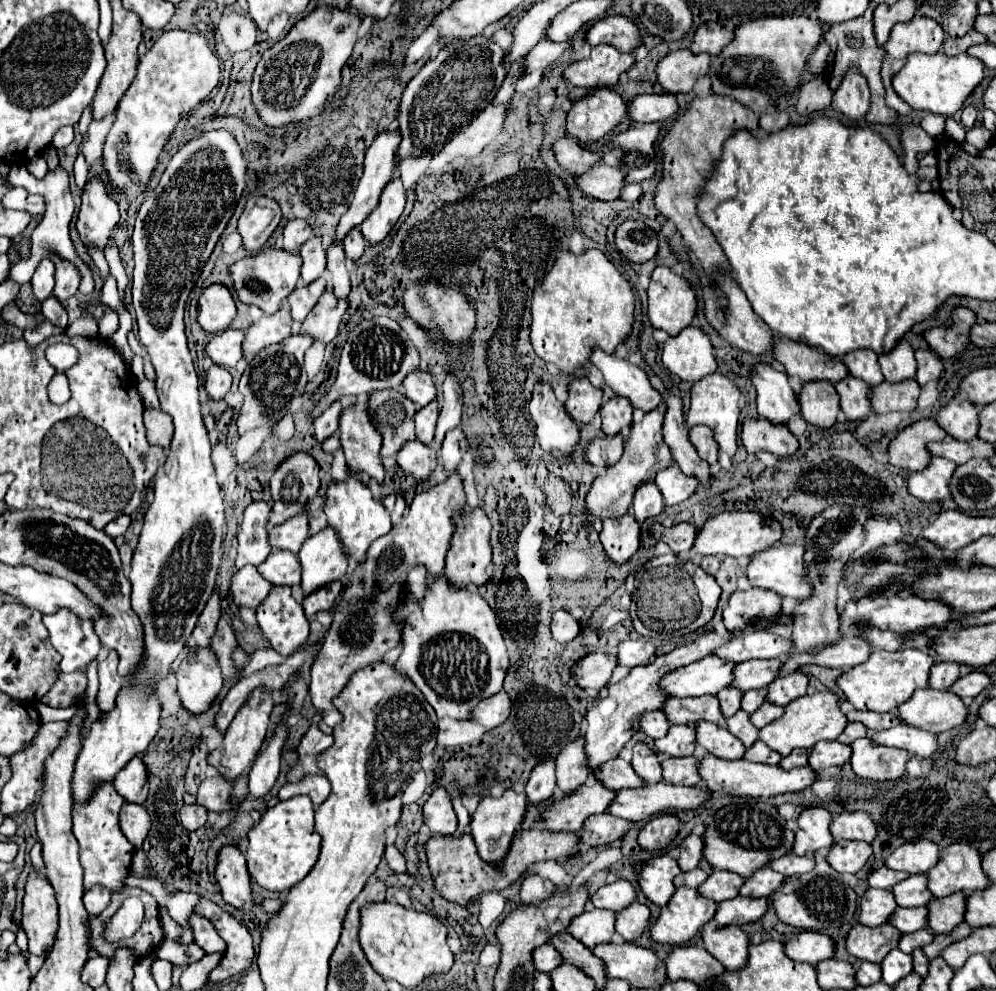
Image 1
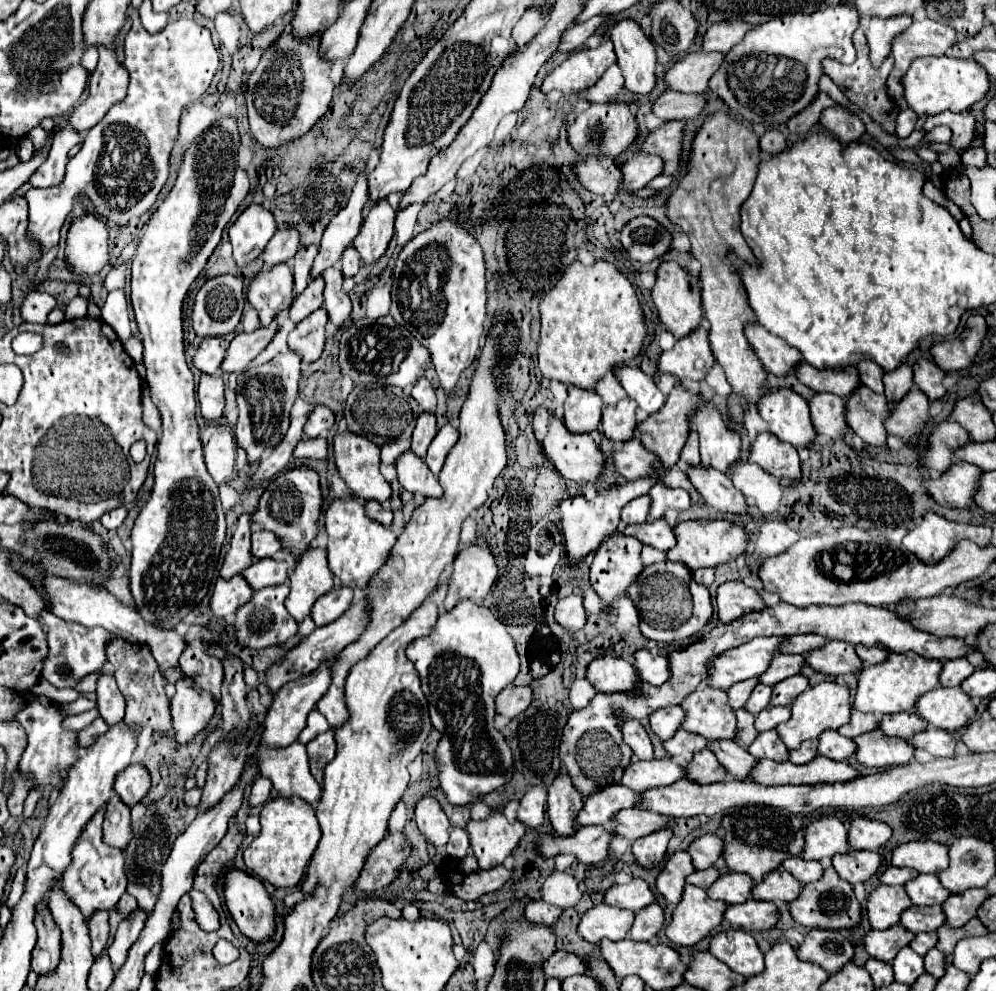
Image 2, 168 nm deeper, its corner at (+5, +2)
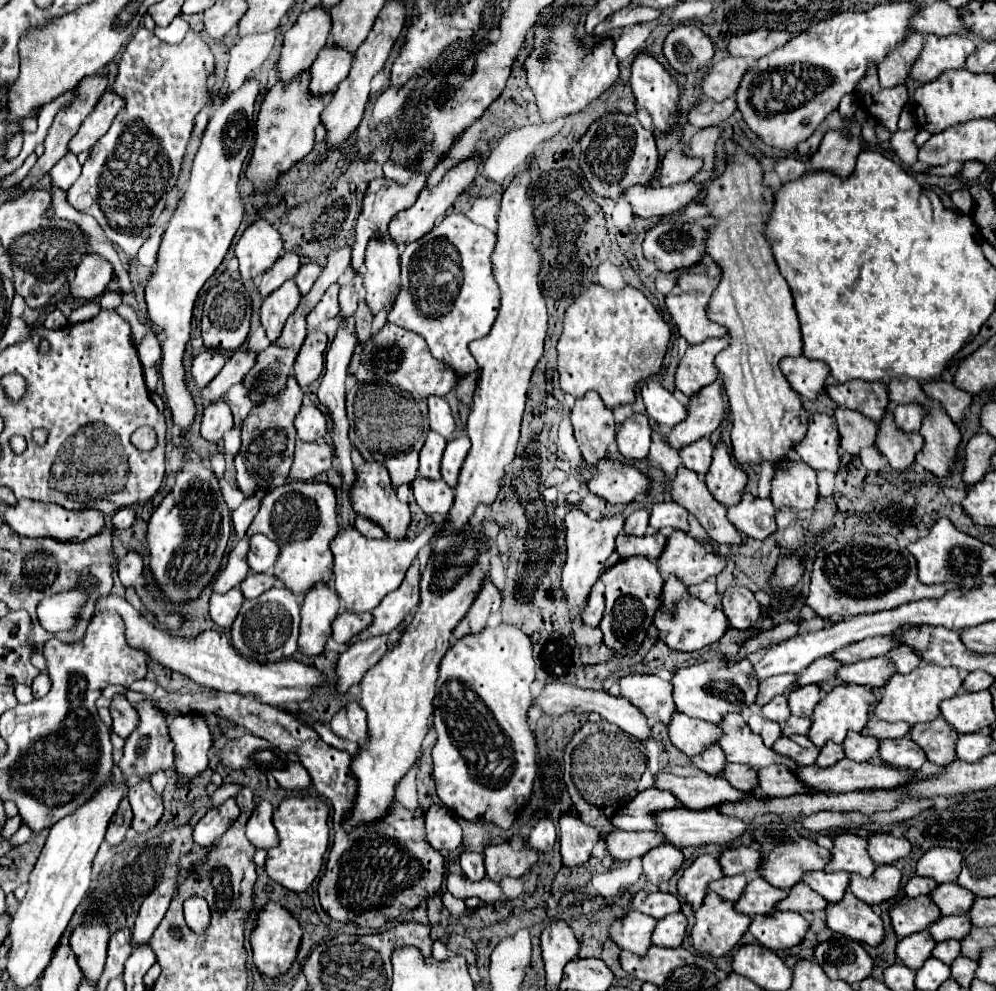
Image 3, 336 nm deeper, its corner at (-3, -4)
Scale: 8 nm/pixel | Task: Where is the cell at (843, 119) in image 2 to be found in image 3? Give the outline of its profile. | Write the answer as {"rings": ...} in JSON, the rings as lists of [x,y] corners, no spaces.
{"rings":[[[830,130],[810,162],[814,170],[828,170],[840,178],[846,178],[854,172],[856,156],[860,152],[860,138],[854,138],[848,132]]]}

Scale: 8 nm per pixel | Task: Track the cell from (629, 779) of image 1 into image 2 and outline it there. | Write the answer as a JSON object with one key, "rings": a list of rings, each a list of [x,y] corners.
{"rings":[[[664,758],[664,760],[652,760],[652,762],[642,762],[642,760],[630,762],[620,782],[624,786],[630,786],[630,790],[644,792],[654,786],[668,786],[680,778],[684,778],[684,768]]]}

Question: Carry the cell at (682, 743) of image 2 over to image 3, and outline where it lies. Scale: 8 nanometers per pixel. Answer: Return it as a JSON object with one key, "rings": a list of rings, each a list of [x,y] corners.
{"rings":[[[710,746],[706,752],[698,754],[692,758],[692,764],[704,772],[710,772],[710,774],[718,774],[722,776],[722,768],[726,766],[726,756],[722,752],[720,746]]]}

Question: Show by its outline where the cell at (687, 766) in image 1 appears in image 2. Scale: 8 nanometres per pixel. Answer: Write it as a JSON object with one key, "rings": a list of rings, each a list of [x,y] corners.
{"rings":[[[704,748],[694,754],[694,758],[686,764],[686,778],[698,784],[712,784],[724,780],[726,770],[724,766],[716,760],[716,756]]]}

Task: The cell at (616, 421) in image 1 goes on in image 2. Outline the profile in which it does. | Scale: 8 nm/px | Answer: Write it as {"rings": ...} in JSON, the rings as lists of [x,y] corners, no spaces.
{"rings":[[[624,398],[614,406],[606,406],[602,410],[604,436],[614,442],[630,440],[636,428],[634,410],[636,410],[636,402],[632,398]]]}

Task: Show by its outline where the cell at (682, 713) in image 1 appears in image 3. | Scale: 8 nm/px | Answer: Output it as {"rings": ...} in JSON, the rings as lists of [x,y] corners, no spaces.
{"rings":[[[728,714],[718,724],[724,730],[722,740],[718,740],[718,746],[726,752],[728,762],[746,764],[750,768],[766,768],[770,764],[782,764],[788,770],[796,772],[798,764],[772,748],[766,748],[762,738],[754,732],[750,732],[748,724],[740,714]]]}

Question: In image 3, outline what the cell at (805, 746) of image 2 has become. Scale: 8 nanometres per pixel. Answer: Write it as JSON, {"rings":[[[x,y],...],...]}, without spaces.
{"rings":[[[828,742],[824,748],[822,748],[822,752],[820,752],[820,756],[818,756],[818,760],[816,760],[816,764],[818,766],[832,766],[832,764],[836,764],[838,760],[842,760],[846,754],[844,754],[844,748],[840,746],[840,744],[834,744],[834,742]]]}

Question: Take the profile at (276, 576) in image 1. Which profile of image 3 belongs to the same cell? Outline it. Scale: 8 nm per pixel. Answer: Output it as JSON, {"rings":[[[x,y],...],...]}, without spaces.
{"rings":[[[248,574],[246,580],[240,584],[240,592],[244,594],[244,598],[258,598],[262,592],[266,592],[268,588],[272,588],[276,582],[276,578],[272,574]]]}

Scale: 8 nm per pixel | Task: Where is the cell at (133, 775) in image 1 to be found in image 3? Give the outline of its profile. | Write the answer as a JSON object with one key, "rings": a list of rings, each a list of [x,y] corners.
{"rings":[[[138,782],[128,792],[130,806],[134,810],[132,828],[138,834],[146,834],[162,818],[162,798],[152,790],[150,782]]]}

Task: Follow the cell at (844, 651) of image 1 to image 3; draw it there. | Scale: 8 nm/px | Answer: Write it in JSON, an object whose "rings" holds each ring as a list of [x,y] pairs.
{"rings":[[[902,644],[902,648],[892,650],[888,656],[896,664],[900,674],[908,674],[908,672],[912,672],[914,668],[918,668],[922,664],[922,658],[910,646],[904,646],[904,644]]]}

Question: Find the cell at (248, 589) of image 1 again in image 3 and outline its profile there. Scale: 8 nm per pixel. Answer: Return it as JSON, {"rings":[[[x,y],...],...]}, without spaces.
{"rings":[[[232,588],[226,594],[212,594],[210,596],[210,616],[212,616],[212,620],[220,628],[228,630],[232,626],[236,614],[238,614],[242,602],[244,602],[244,596],[238,588]]]}

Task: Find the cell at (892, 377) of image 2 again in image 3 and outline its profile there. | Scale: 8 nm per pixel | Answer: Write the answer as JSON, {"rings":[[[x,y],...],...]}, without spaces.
{"rings":[[[900,404],[894,408],[894,424],[902,432],[918,432],[924,420],[924,410],[918,404]]]}

